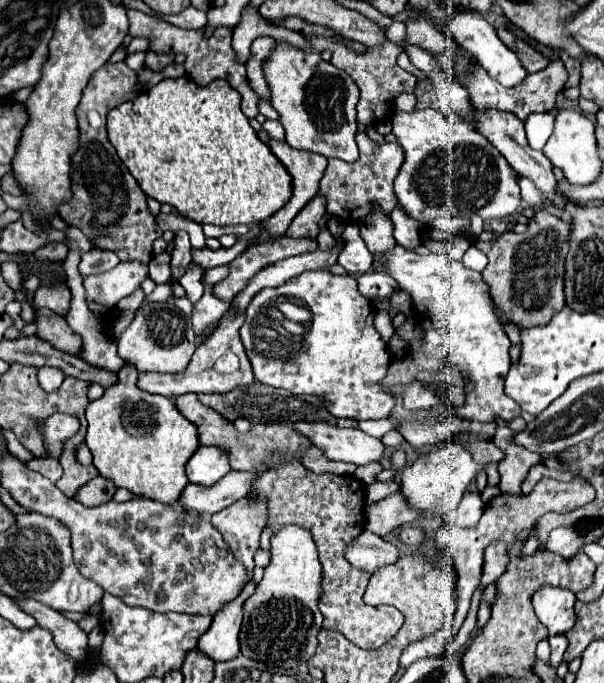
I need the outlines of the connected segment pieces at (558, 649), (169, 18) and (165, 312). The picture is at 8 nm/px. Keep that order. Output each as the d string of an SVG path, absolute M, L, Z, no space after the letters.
M553 635L553 637L549 637L549 643L551 643L551 667L557 667L563 661L563 653L565 653L569 641L565 635Z
M187 7L177 15L159 15L159 17L171 25L177 25L183 29L201 29L207 23L207 13L199 11L195 7Z
M145 301L131 325L121 333L119 341L119 355L133 363L139 371L155 371L155 373L181 373L187 369L195 349L197 337L191 327L191 317L181 313L171 303L149 303Z

